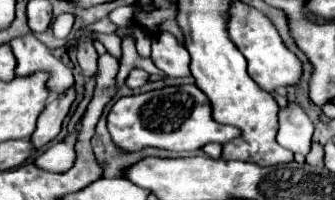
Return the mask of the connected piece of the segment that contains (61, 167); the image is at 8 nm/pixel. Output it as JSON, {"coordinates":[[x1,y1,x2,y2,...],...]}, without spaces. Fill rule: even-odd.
{"coordinates":[[81,119,77,122,75,130,70,133,66,139,54,143,50,149,46,149,42,155,36,157,36,165,40,169,46,169,46,171,54,171,54,173,66,173,72,165,74,165,74,159,76,159,76,153,74,153,74,143,78,139,78,134,81,127]]}

